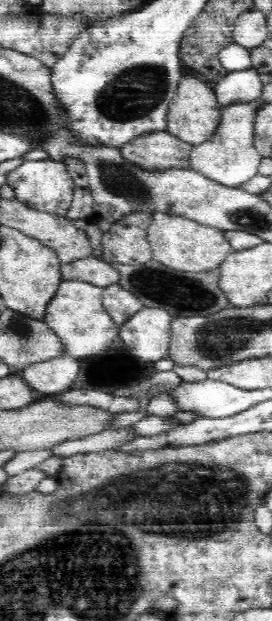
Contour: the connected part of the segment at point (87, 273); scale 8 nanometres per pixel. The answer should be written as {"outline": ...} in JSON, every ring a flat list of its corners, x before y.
{"outline":[[92,256,62,264,60,272,63,280,84,281,102,288,118,284,121,279,120,272,113,265]]}

